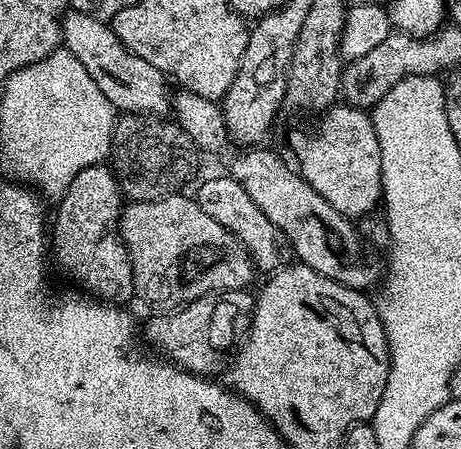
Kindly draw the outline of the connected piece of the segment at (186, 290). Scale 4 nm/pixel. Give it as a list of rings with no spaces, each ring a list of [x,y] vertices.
[[[176,193],[153,201],[131,201],[124,206],[119,216],[117,230],[131,258],[134,294],[152,303],[155,309],[178,309],[215,291],[241,291],[250,288],[251,278],[257,275],[255,264],[237,237],[213,221],[213,217],[209,217],[209,213],[205,213],[205,209],[201,209],[194,198],[187,196],[186,199],[185,196]]]

